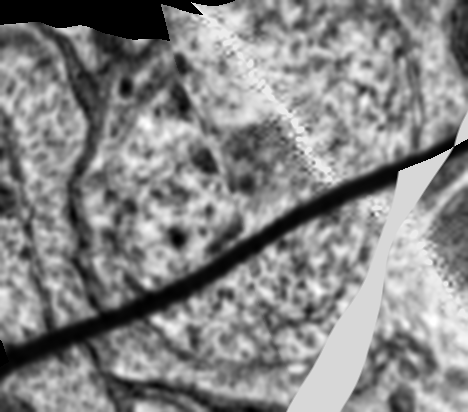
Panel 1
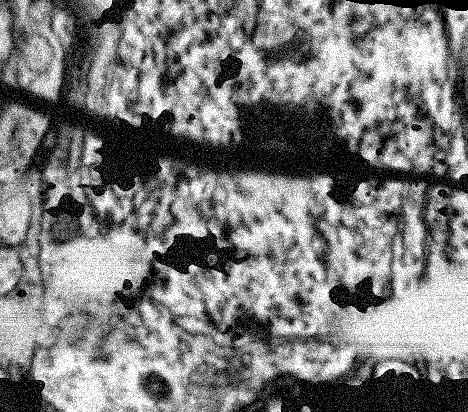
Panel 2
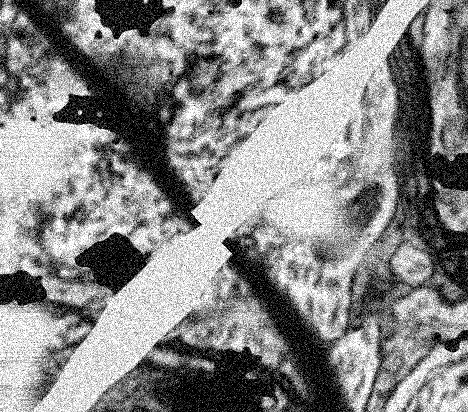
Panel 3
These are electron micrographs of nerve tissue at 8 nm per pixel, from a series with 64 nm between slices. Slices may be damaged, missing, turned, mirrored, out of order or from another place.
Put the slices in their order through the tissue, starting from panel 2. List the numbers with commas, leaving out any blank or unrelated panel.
2, 3, 1

